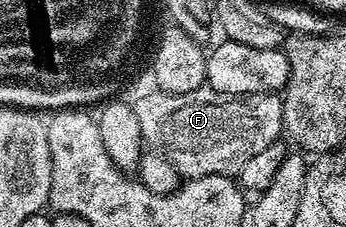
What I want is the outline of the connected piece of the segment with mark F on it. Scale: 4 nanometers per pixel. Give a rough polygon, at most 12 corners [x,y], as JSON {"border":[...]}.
{"border":[[162,89],[132,109],[185,179],[282,138],[277,93]]}

